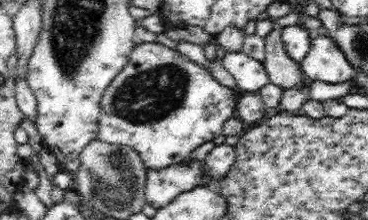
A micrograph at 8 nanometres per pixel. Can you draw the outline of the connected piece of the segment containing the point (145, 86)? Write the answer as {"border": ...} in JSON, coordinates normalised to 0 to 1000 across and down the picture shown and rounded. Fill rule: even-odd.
{"border":[[[429,191],[370,195],[342,300],[283,418],[264,632],[364,673],[399,768],[478,750],[541,664],[606,609],[614,545],[641,527],[649,427],[636,405],[601,391],[560,305],[522,282],[481,223]]]}

